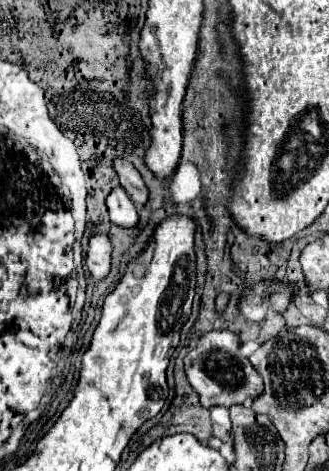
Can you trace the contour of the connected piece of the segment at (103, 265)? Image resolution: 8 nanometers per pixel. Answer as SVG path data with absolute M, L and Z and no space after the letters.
M103 233L91 235L89 245L87 245L85 263L87 263L87 269L95 281L103 279L109 273L109 269L111 269L111 243L109 243L107 235L103 235Z

